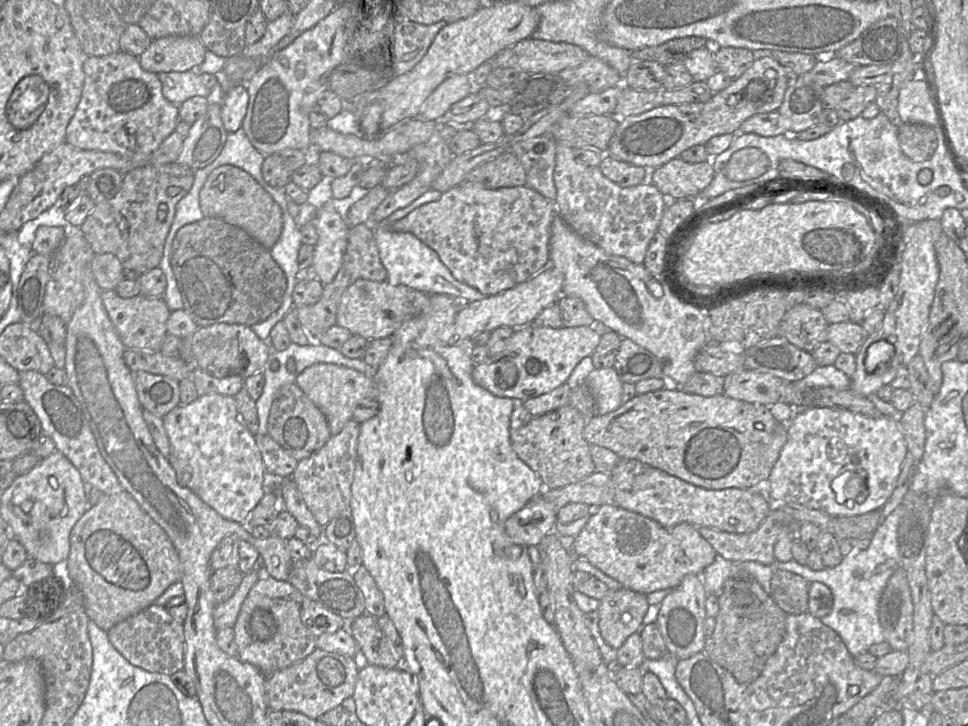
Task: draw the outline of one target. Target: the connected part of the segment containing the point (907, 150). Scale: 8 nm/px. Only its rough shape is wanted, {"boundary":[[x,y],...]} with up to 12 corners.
{"boundary":[[898,126],[899,145],[913,162],[929,160],[937,146],[935,127]]}

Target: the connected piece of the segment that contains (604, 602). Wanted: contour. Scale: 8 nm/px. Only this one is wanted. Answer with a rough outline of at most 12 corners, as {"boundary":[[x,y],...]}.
{"boundary":[[609,591],[598,607],[603,640],[616,650],[639,632],[645,594]]}

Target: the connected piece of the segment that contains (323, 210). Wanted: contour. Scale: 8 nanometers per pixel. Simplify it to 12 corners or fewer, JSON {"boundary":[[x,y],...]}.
{"boundary":[[332,199],[312,224],[312,266],[324,286],[341,267],[350,226]]}

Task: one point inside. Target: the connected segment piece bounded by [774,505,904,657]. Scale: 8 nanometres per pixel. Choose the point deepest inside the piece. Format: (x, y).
(857, 582)

